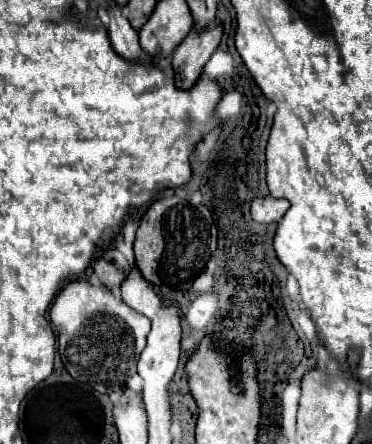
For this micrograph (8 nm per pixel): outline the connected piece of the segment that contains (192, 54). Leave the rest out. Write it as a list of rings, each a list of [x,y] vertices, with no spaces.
[[[211,25],[207,31],[197,33],[195,29],[181,41],[181,45],[173,53],[173,71],[175,85],[179,89],[191,89],[193,83],[201,77],[205,63],[217,49],[221,41],[223,27]]]

